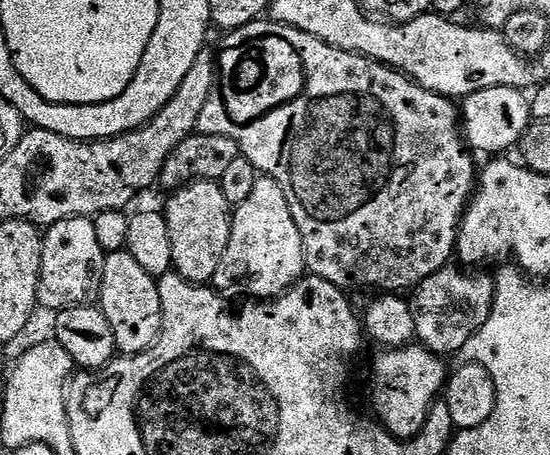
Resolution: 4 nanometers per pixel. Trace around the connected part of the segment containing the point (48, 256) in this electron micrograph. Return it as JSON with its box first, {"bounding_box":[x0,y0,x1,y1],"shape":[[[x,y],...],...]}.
{"bounding_box":[38,217,106,311],"shape":[[[73,217],[49,226],[42,238],[38,305],[50,309],[49,311],[90,305],[102,290],[106,255],[96,239],[93,220],[86,217]]]}

